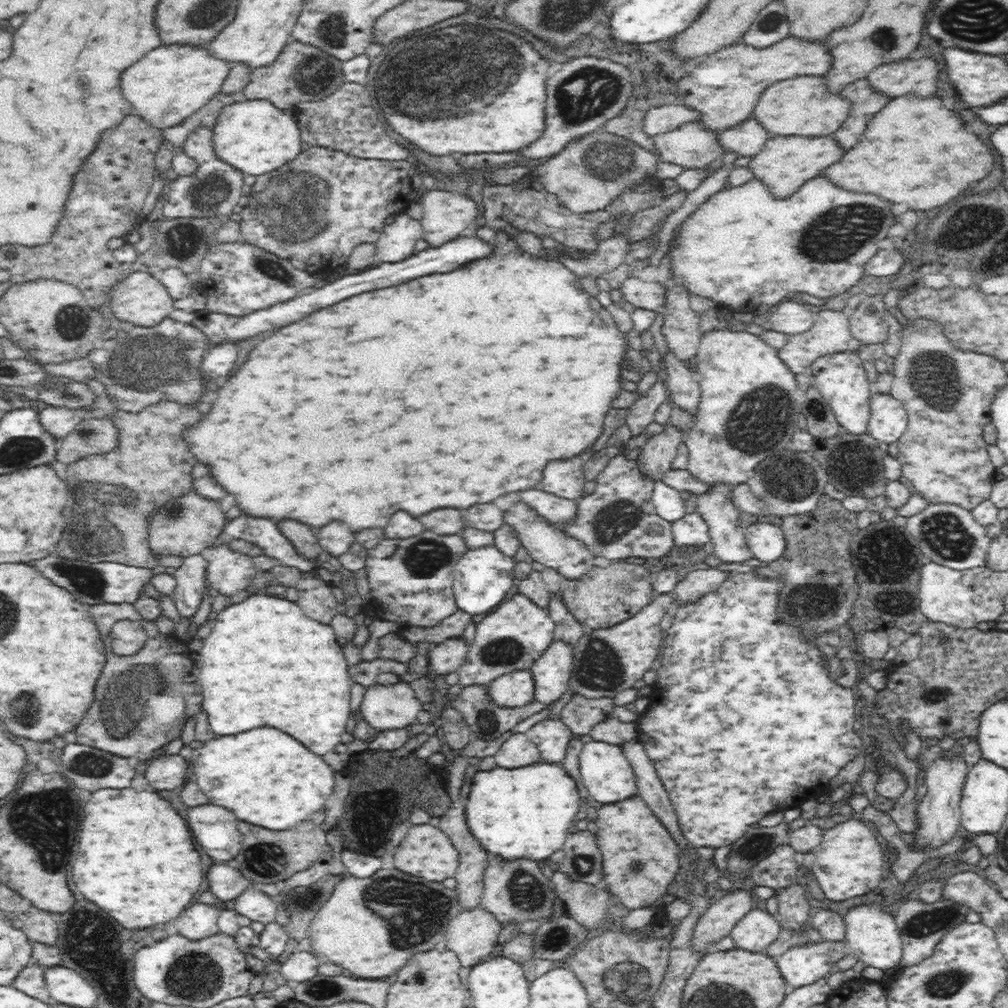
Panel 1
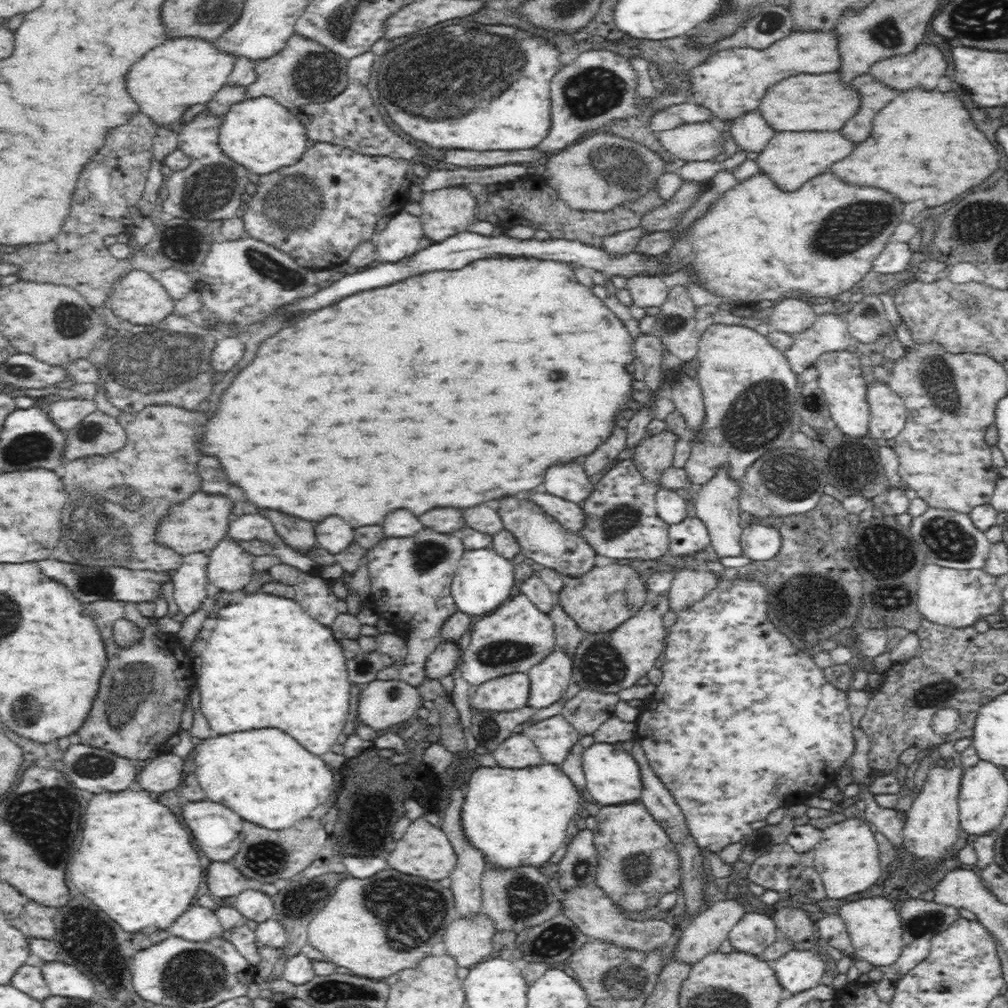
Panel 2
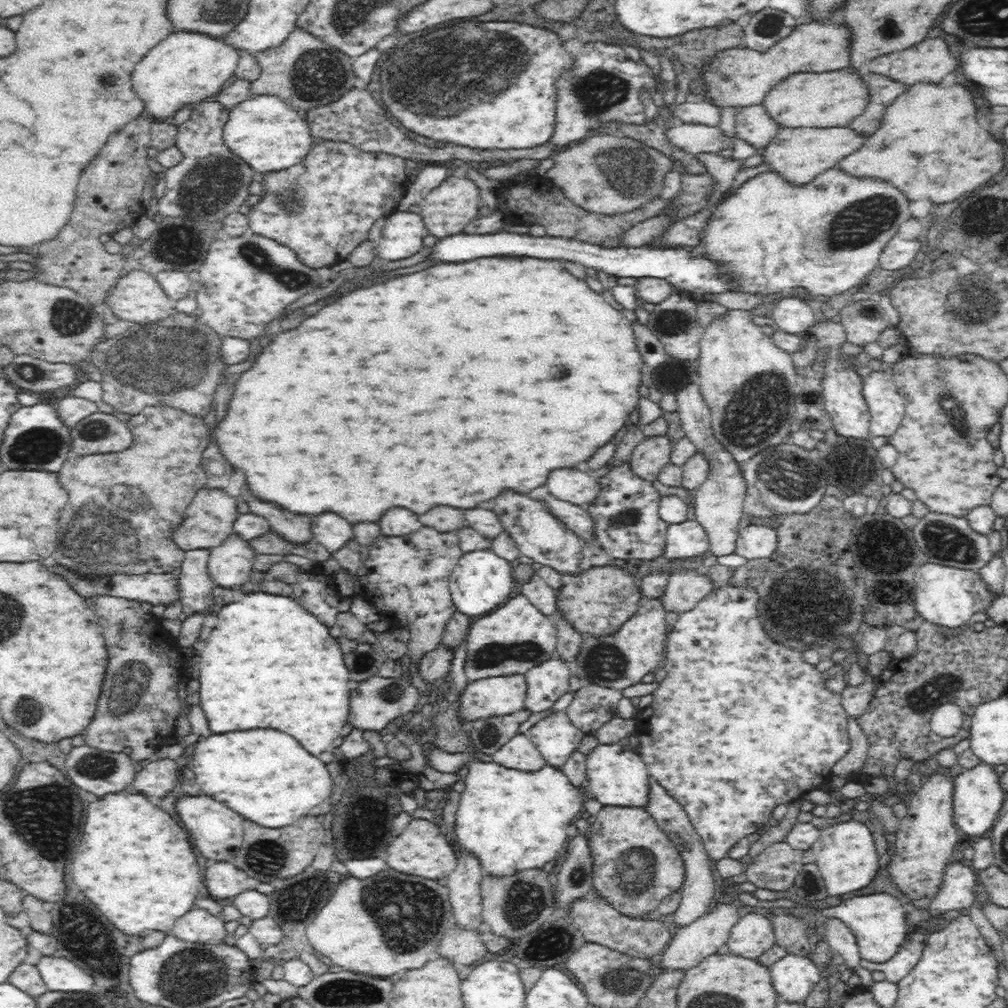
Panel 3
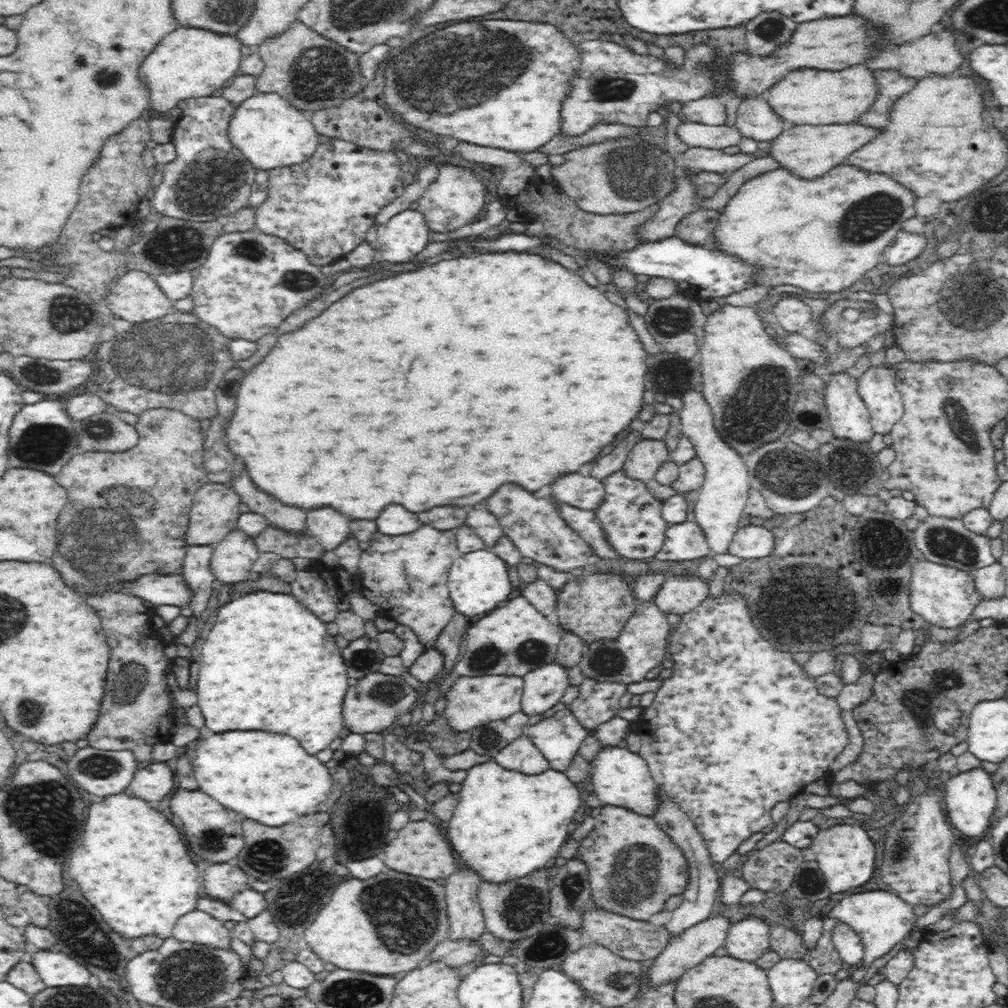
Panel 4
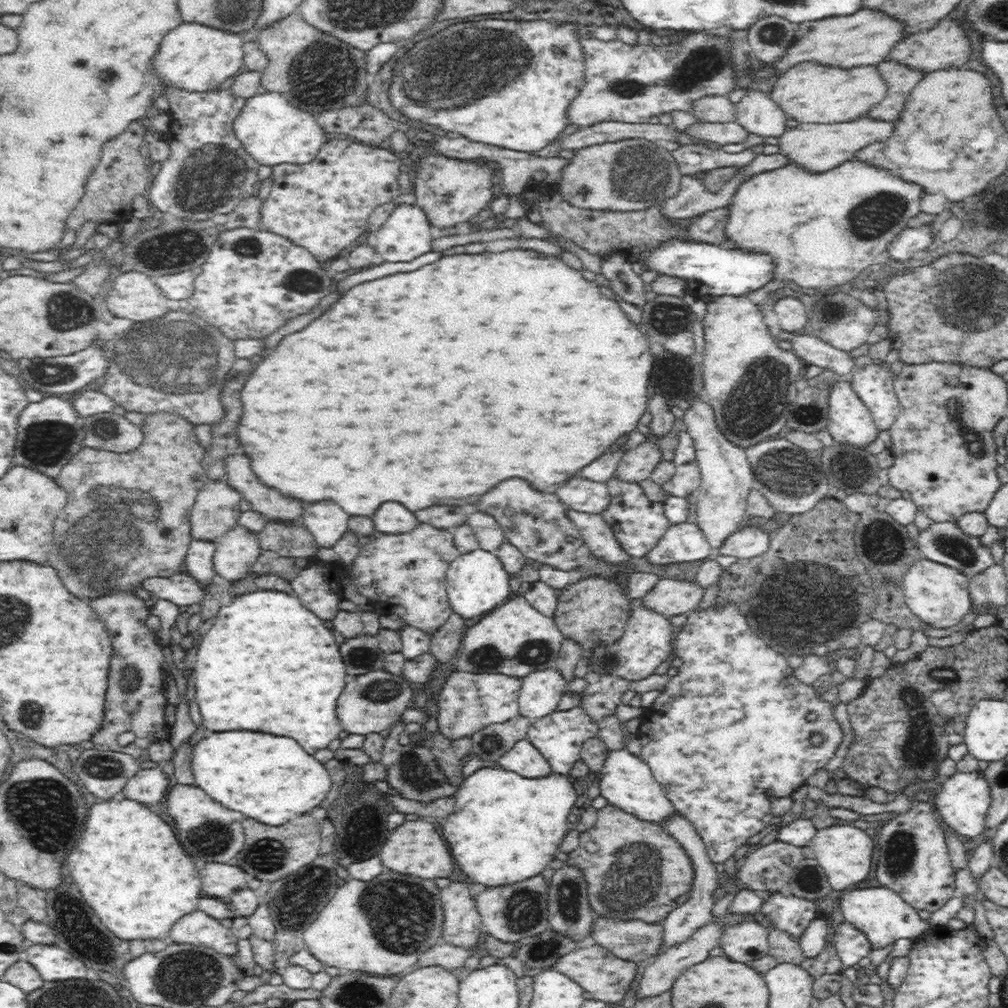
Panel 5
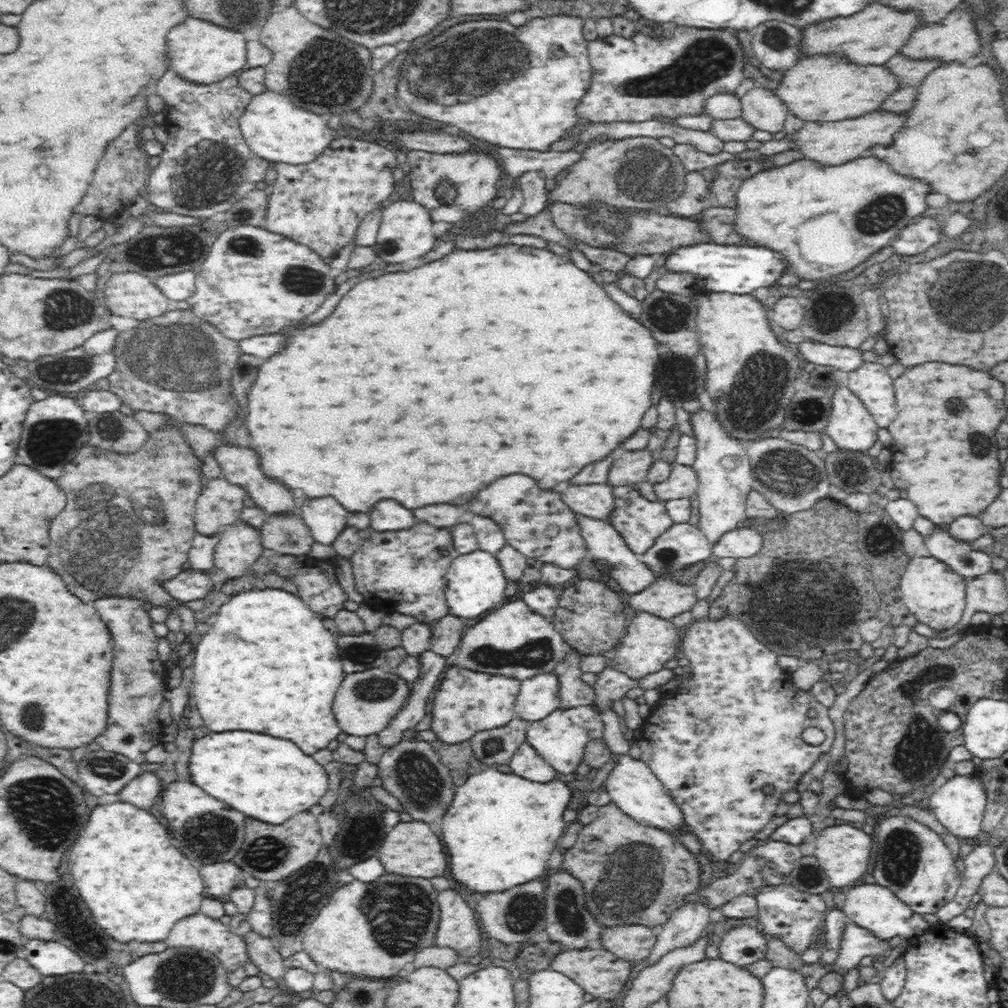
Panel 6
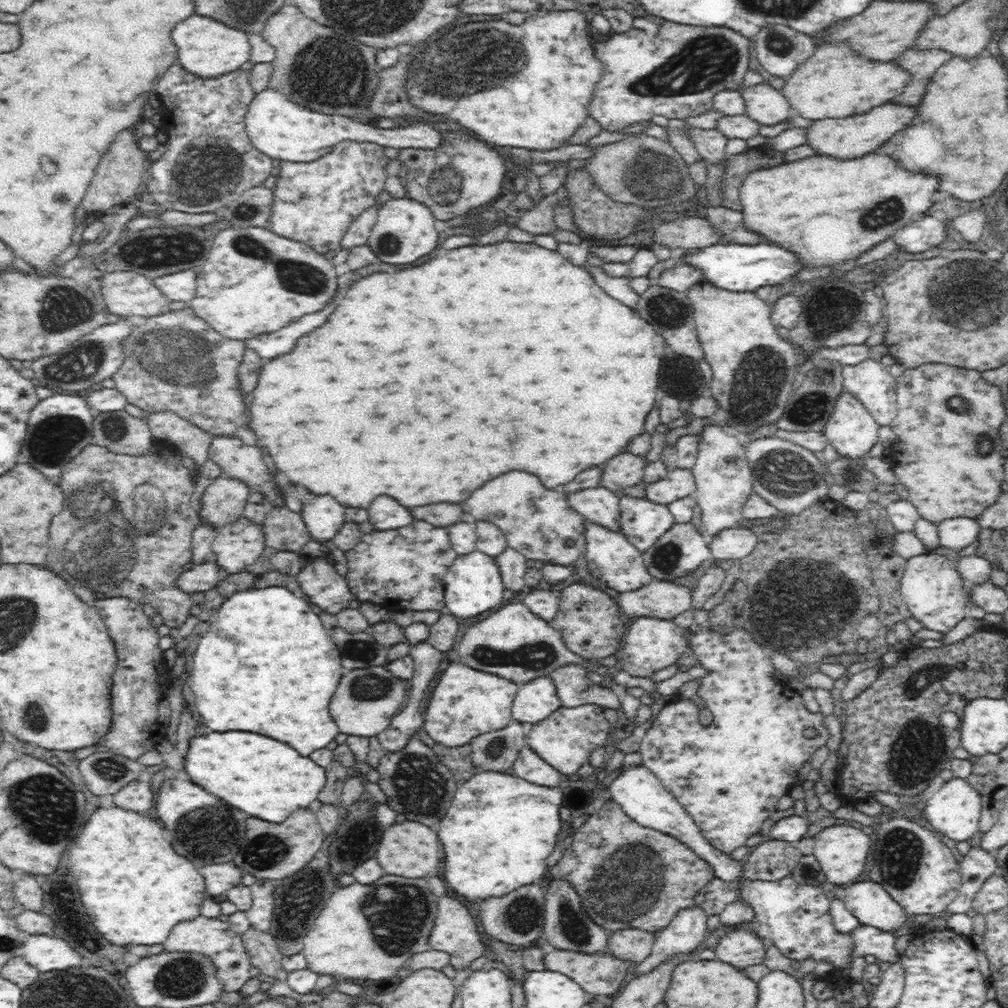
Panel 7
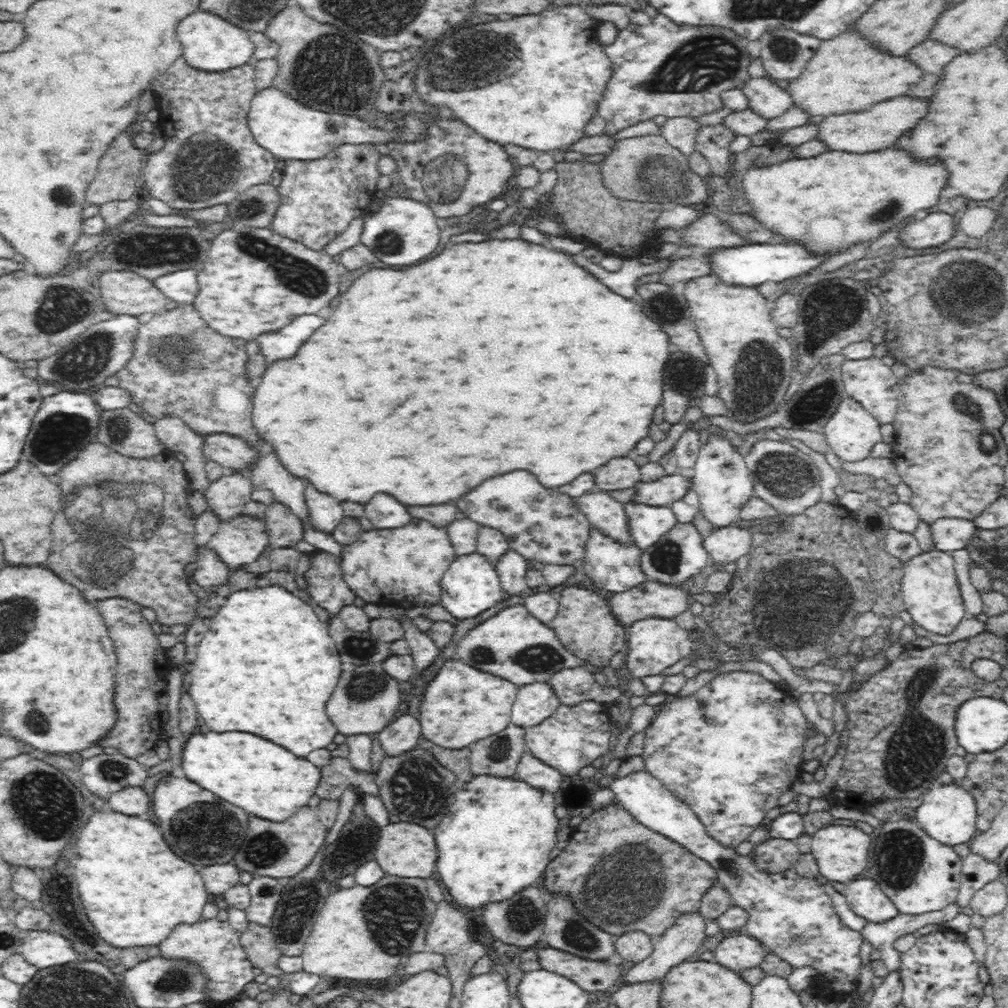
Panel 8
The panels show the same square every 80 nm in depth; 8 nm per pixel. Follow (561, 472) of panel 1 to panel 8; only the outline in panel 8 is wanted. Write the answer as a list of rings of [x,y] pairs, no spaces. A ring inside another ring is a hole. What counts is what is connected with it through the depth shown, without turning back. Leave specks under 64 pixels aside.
[[[596,489],[588,491],[573,499],[575,505],[586,515],[592,527],[608,534],[608,537],[632,543],[627,527],[627,518],[623,505],[614,500],[608,491]]]

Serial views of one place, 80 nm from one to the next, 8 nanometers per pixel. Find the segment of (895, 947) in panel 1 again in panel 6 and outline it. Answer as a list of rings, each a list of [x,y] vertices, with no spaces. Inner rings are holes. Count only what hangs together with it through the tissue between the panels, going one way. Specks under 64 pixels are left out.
[[[872,883],[869,885],[856,885],[856,888],[850,888],[846,898],[840,900],[844,914],[850,918],[856,926],[871,932],[877,940],[886,941],[902,936],[909,940],[925,933],[931,926],[922,919],[922,915],[912,910],[908,903],[904,903],[896,893],[885,886]]]

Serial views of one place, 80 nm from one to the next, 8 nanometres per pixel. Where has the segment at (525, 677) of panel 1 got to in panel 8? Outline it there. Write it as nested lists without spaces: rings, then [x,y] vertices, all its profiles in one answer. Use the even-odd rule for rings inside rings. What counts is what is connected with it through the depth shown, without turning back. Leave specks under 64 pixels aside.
[[[458,659],[444,662],[435,678],[427,685],[420,702],[421,735],[450,749],[468,747],[481,738],[504,730],[511,723],[511,708],[520,688],[505,678],[496,678],[466,666]]]

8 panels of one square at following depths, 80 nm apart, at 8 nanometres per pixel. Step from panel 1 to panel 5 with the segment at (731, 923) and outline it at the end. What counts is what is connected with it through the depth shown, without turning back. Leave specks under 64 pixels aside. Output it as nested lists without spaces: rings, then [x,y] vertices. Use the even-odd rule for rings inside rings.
[[[710,922],[697,928],[688,939],[660,951],[660,953],[650,961],[650,965],[644,969],[642,978],[638,984],[638,990],[636,990],[636,1000],[640,997],[657,995],[665,990],[671,990],[675,980],[682,972],[690,968],[690,966],[704,962],[704,960],[710,957],[710,952],[712,952],[718,944],[721,944],[720,938],[722,938],[722,936],[724,936],[724,927],[716,924],[716,922]]]

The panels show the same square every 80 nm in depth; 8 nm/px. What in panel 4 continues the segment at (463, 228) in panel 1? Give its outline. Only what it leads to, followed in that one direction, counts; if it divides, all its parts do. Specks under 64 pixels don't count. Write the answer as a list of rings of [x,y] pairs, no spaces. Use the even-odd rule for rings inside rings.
[[[450,163],[438,164],[438,169],[440,176],[420,198],[418,212],[424,216],[429,230],[438,234],[448,234],[472,223],[478,216],[486,203],[487,188],[486,182],[480,181],[472,169]]]

